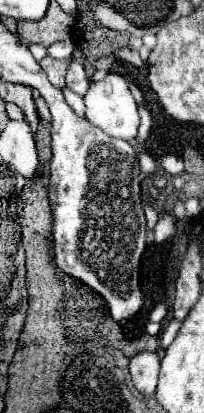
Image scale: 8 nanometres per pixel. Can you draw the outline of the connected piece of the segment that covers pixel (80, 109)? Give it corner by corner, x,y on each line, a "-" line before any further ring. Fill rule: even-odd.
63,87
63,93
65,93
65,101
67,105
79,115
79,117
85,117
85,105
83,105
83,97
77,95
75,91
71,91
69,87

